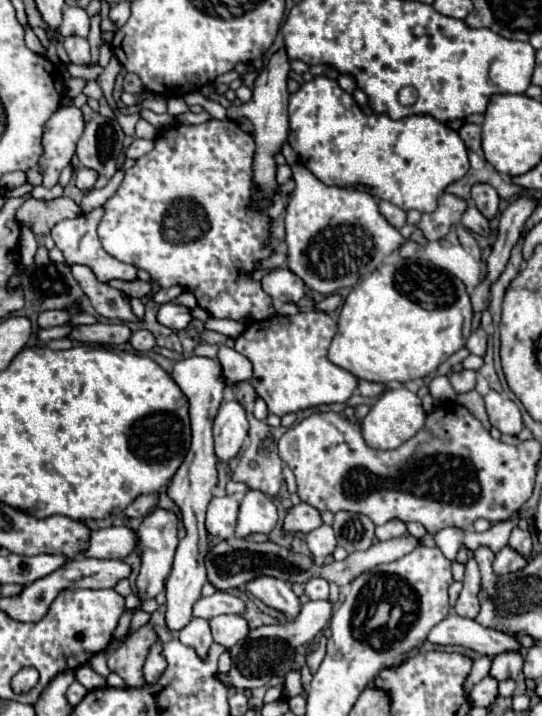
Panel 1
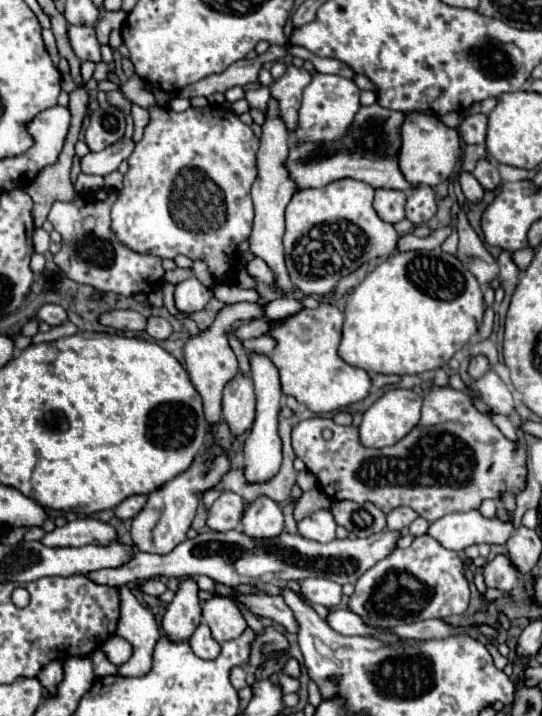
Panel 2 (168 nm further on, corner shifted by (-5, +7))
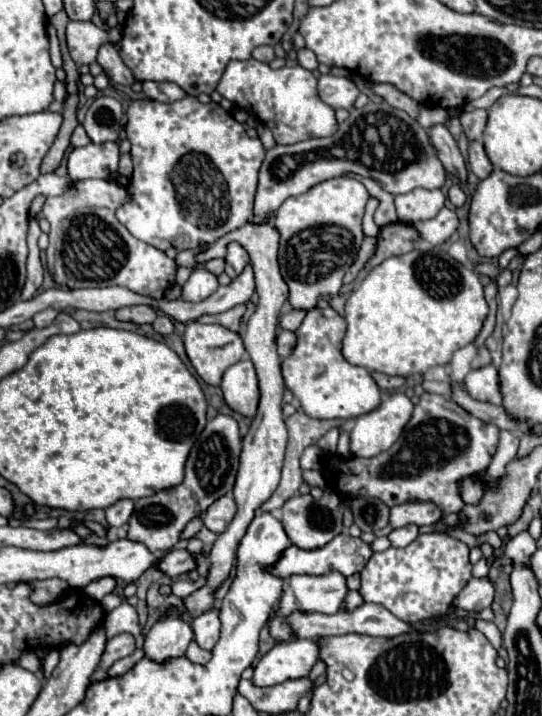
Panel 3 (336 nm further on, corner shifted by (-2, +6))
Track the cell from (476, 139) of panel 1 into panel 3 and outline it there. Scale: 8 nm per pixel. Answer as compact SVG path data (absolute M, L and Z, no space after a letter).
M474 109L474 111L464 111L460 115L464 133L468 135L468 139L480 139L488 121L488 111L486 109Z

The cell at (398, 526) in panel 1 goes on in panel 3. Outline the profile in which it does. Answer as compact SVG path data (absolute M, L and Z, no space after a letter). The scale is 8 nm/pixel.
M410 501L392 507L390 515L390 527L398 529L404 525L434 525L444 517L442 509L436 503L422 503L422 501Z

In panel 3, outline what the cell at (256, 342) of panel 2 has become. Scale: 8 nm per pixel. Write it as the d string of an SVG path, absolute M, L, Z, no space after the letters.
M282 331L280 339L278 339L278 353L282 359L286 359L292 349L296 347L296 333L294 331Z

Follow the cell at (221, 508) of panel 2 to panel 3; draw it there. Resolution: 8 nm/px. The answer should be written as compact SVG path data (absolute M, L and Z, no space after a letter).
M224 495L216 503L212 503L212 507L204 513L204 525L214 533L222 533L234 519L234 515L236 515L236 501L230 495Z

